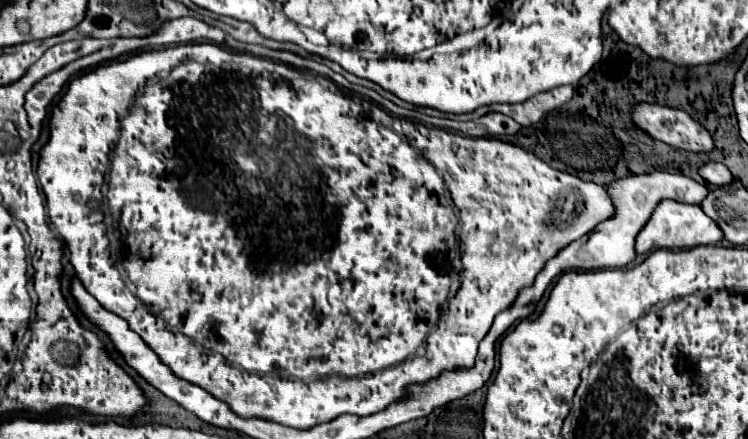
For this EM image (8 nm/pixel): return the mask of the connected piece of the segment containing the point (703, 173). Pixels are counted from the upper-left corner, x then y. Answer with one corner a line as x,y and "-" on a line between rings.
712,161
704,163
698,167
698,173
706,183
712,183
718,187
726,187
732,183
732,173
722,163
712,163

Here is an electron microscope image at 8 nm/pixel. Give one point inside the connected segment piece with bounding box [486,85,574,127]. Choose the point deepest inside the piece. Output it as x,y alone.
527,113

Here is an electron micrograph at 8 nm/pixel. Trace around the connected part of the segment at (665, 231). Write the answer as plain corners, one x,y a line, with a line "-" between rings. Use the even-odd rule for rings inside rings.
664,199
654,209
650,221
640,229
636,237
636,253
648,253
652,249
690,249
698,245
714,245
722,241
720,227
702,213
700,205
678,203
672,199

